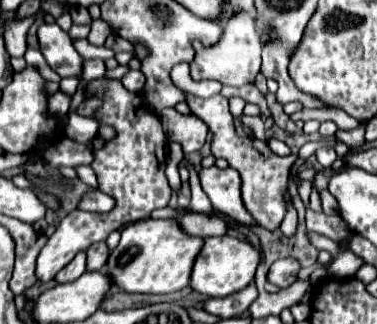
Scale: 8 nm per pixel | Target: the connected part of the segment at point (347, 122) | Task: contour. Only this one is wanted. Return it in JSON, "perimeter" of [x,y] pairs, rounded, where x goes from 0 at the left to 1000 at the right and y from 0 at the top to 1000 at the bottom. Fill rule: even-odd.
{"perimeter":[[[804,333],[798,343],[788,343],[769,358],[777,377],[790,370],[820,373],[820,367],[841,367],[841,373],[883,373],[899,398],[910,404],[926,404],[926,398],[942,398],[952,392],[952,373],[936,367],[931,355],[920,355],[915,343],[905,336],[817,336]]]}

